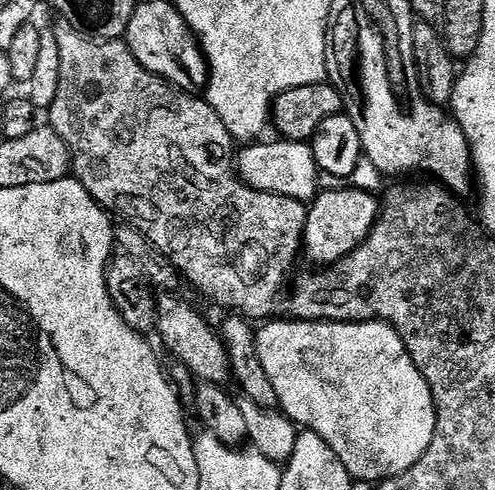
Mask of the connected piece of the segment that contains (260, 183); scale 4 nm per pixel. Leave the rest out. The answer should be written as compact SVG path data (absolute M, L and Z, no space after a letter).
M254 141L237 152L236 174L246 186L257 191L267 191L273 195L283 195L303 201L313 200L318 195L320 172L314 160L314 148L309 142L262 143Z

